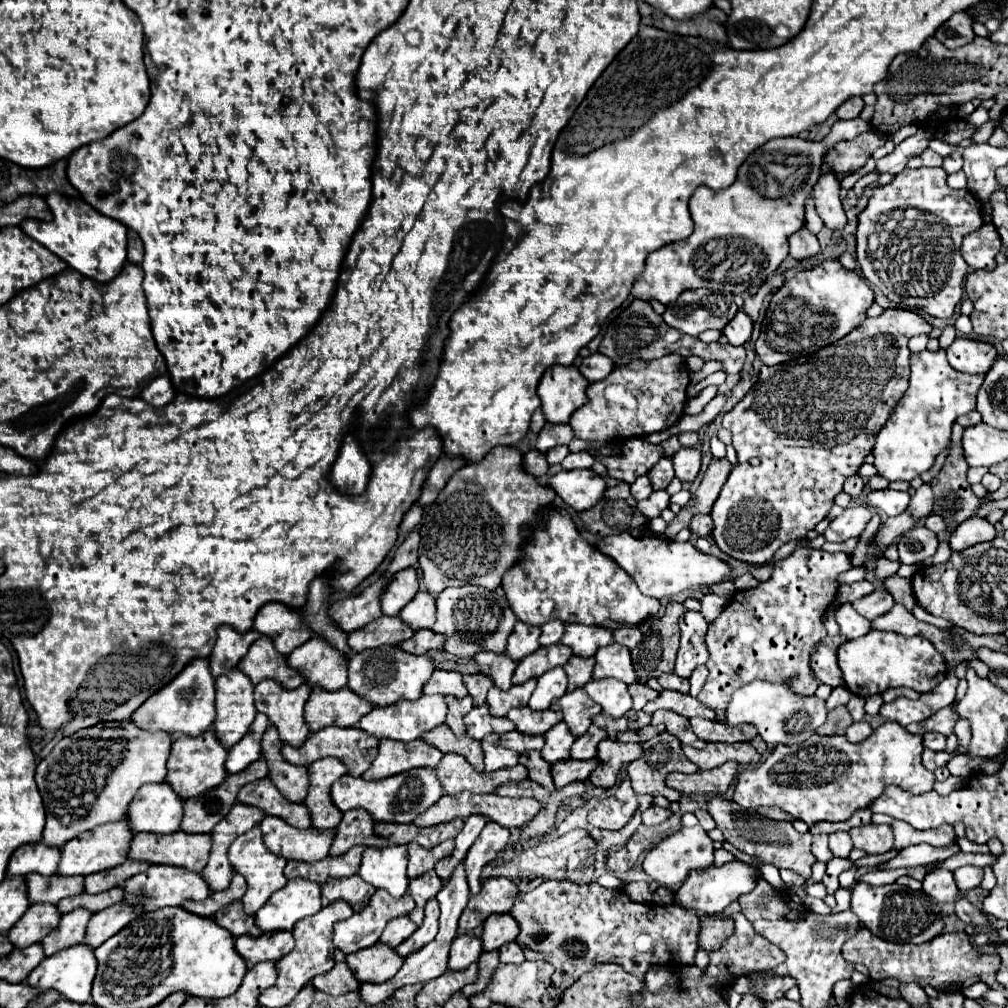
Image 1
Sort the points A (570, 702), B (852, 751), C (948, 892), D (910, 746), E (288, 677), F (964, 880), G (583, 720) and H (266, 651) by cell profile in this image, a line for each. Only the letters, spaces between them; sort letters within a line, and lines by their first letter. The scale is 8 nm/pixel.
A G
B D
C
E H
F

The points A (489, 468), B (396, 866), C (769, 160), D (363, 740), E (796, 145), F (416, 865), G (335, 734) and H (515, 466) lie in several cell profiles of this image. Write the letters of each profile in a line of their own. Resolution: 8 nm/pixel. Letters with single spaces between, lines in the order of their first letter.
A H
B
C E
D G
F

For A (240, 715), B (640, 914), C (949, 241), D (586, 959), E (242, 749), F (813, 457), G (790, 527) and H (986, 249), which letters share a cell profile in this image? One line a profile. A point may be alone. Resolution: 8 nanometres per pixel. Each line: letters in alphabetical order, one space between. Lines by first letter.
A
B D
C
E
F G
H

